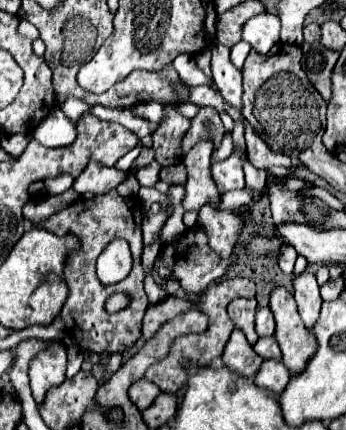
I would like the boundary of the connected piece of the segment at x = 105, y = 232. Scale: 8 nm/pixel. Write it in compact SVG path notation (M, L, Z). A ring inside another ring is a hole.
M112 189L106 195L98 195L92 201L78 199L66 209L54 213L52 217L34 223L36 227L48 229L54 235L74 235L80 239L80 247L74 249L66 263L64 263L64 279L68 285L68 299L60 311L60 317L66 321L68 333L78 339L80 347L84 351L94 351L94 353L124 353L128 351L142 335L142 317L148 307L148 297L144 293L144 271L140 265L140 255L142 255L142 205L136 197L120 197L116 189ZM112 239L126 239L130 243L132 255L134 255L134 269L130 275L116 283L116 285L102 285L96 277L96 259L102 253L102 249L112 241ZM116 291L126 291L132 297L132 303L118 311L118 313L106 313L104 311L104 301L116 293Z

